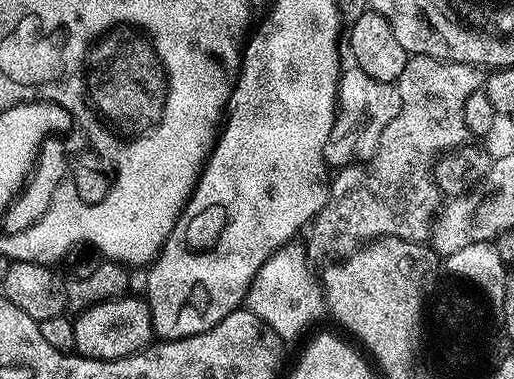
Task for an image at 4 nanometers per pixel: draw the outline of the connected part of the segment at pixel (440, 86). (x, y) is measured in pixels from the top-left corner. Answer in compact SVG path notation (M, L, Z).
M410 56L409 62L403 67L403 75L399 75L395 84L401 100L399 115L395 115L395 119L391 119L391 123L383 127L379 147L370 161L347 165L336 170L329 187L327 203L307 229L307 252L310 258L345 259L356 254L366 243L388 237L397 237L400 241L425 243L434 232L433 220L442 208L443 190L437 181L433 182L433 164L440 153L445 153L448 149L457 149L465 140L470 140L471 135L463 119L463 103L467 103L467 95L482 88L483 73L476 65Z

